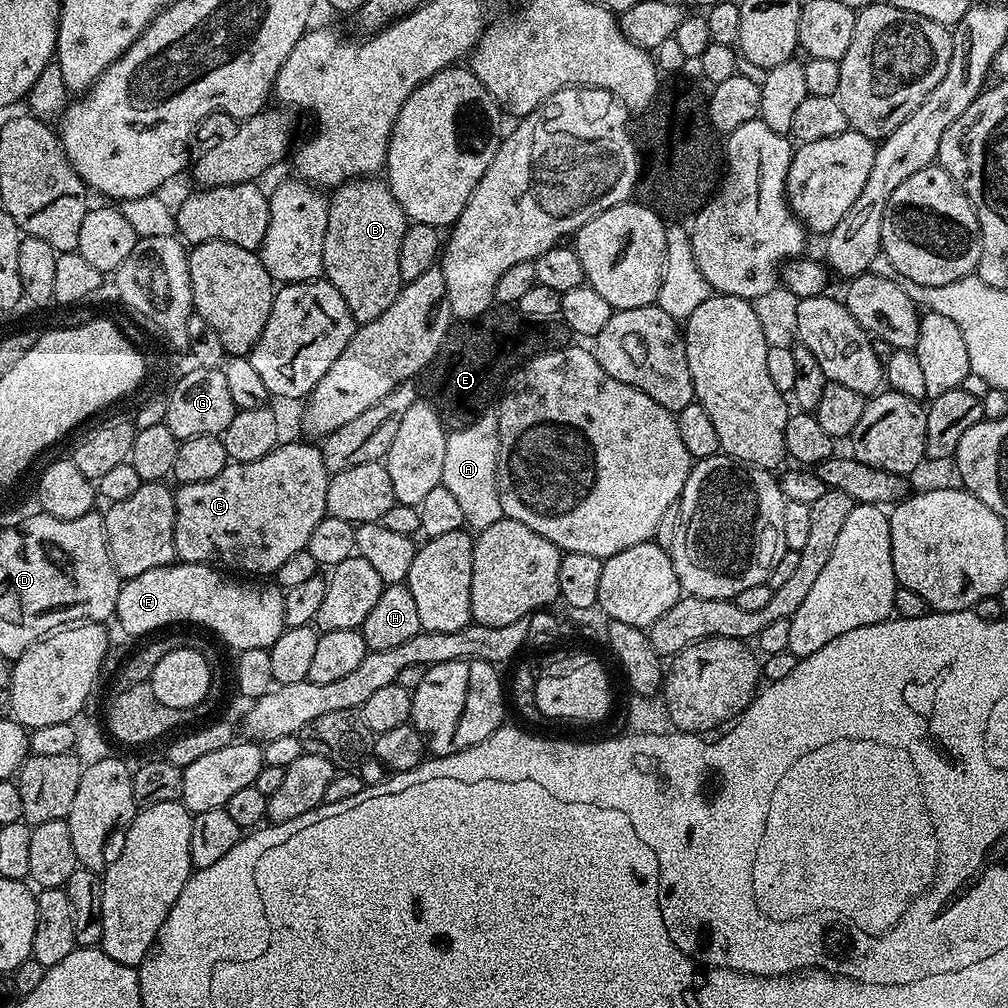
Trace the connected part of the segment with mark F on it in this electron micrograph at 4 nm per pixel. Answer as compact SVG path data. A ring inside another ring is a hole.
M173 562L146 570L146 574L138 574L121 583L114 620L120 623L122 631L144 637L152 634L147 632L155 628L189 620L209 628L213 637L220 636L221 645L229 644L237 653L270 649L285 630L284 593L272 582L243 584L240 580L243 579L233 578L210 564Z

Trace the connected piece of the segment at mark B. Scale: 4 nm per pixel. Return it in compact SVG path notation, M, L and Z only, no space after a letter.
M380 178L346 180L331 193L328 202L326 242L322 242L323 275L342 294L357 325L374 322L394 306L402 281L398 274L398 249L409 219Z

